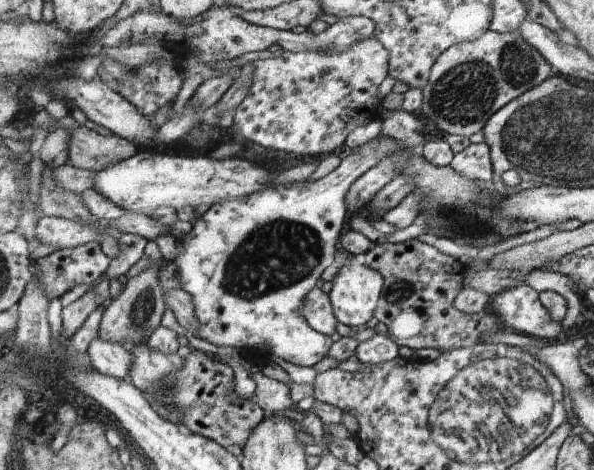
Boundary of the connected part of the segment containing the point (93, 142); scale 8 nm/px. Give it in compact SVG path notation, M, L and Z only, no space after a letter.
M83 126L81 130L73 129L71 136L69 163L89 171L100 172L135 157L138 152L135 143L115 133L102 136Z

